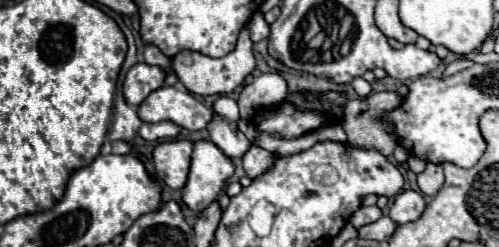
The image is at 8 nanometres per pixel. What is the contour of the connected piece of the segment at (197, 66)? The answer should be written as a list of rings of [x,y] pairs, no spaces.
[[[246,29],[240,33],[236,49],[232,53],[228,53],[226,57],[214,59],[214,57],[198,53],[198,51],[180,51],[178,55],[172,57],[172,69],[178,75],[180,83],[190,93],[198,93],[198,95],[228,95],[244,83],[244,79],[254,71],[254,67],[256,67],[256,59],[254,59],[252,41],[250,41],[250,35]]]

